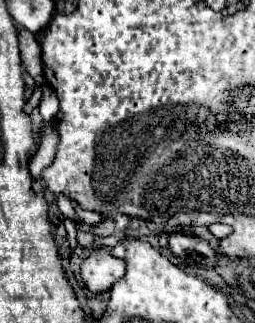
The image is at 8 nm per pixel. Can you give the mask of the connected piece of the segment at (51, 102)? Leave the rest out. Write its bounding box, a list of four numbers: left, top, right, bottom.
[39,84,59,122]

